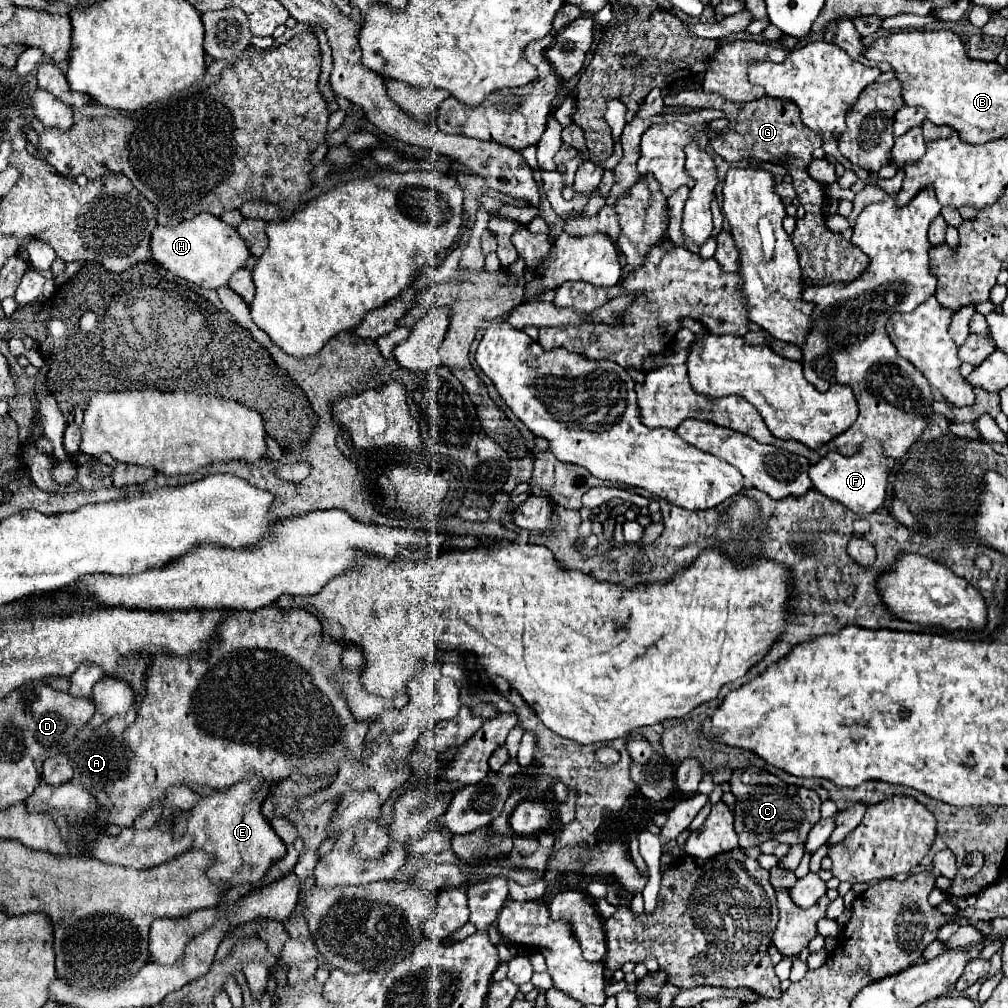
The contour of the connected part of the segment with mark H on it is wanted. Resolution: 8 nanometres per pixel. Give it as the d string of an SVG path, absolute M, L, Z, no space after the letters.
M198 214L192 220L184 220L178 226L156 226L150 238L152 258L168 272L192 282L200 288L220 288L230 276L244 266L250 252L236 228L228 226L216 216Z

